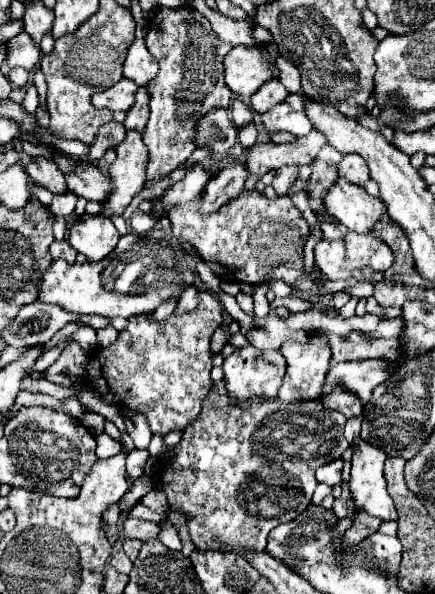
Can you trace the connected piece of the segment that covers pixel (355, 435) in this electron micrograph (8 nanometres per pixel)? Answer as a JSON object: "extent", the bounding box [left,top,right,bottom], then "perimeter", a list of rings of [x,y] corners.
{"extent":[345,414,363,447],"perimeter":[[[363,414],[357,417],[357,419],[349,419],[347,425],[345,425],[345,437],[351,447],[355,445],[355,439],[359,439],[362,421]]]}

